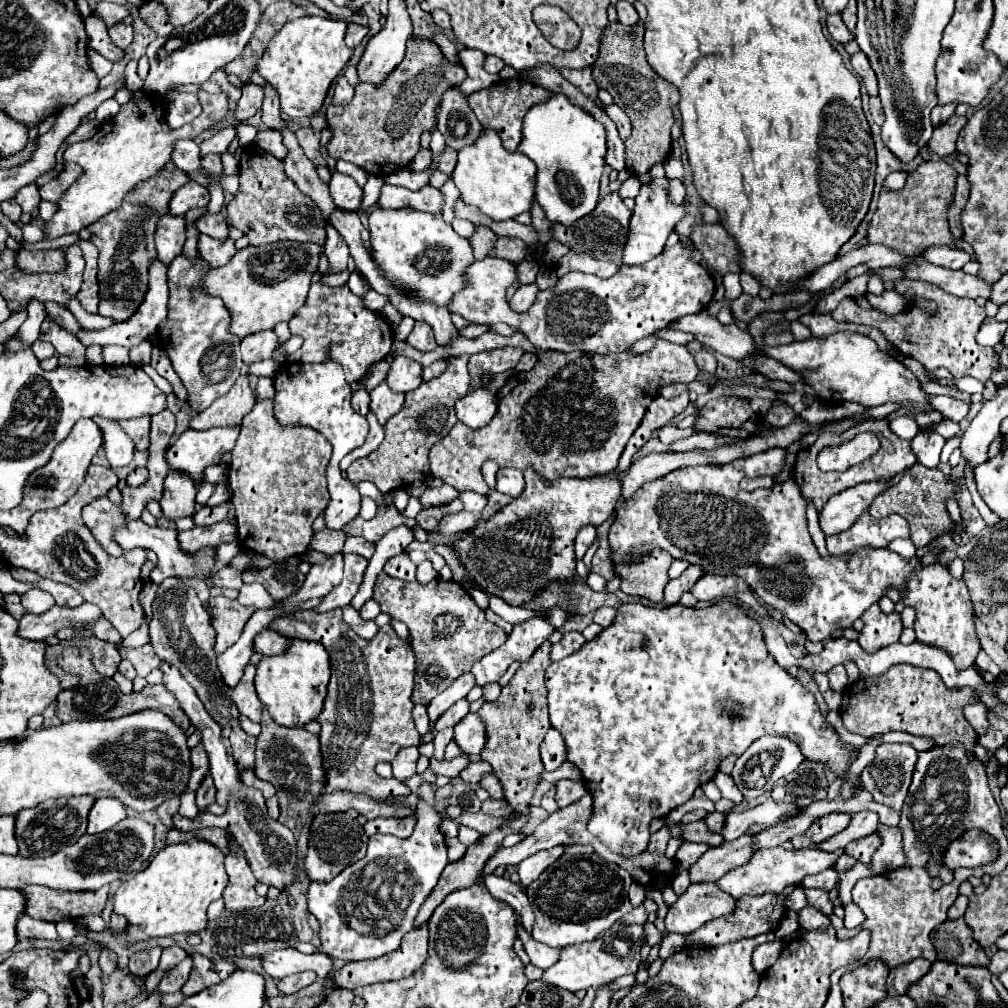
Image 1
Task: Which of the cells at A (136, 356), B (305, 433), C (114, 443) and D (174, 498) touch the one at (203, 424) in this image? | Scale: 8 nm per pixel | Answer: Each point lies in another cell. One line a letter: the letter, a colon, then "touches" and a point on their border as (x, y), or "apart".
A: apart
B: touches (248, 413)
C: apart
D: apart

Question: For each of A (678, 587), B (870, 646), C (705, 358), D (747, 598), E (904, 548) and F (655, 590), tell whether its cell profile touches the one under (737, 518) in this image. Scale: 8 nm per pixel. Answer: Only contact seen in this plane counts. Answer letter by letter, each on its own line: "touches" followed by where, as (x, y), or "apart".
A: touches (699, 565)
B: touches (868, 608)
C: apart
D: touches (736, 576)
E: touches (900, 555)
F: touches (646, 553)

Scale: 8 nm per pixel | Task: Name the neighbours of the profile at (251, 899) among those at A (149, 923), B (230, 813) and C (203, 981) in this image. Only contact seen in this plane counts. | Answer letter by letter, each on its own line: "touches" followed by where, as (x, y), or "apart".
A: touches (226, 874)
B: touches (248, 863)
C: apart

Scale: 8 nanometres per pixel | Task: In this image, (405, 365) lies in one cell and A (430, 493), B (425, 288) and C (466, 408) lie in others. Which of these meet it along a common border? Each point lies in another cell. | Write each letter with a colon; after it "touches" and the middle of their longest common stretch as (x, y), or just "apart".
A: apart
B: apart
C: apart

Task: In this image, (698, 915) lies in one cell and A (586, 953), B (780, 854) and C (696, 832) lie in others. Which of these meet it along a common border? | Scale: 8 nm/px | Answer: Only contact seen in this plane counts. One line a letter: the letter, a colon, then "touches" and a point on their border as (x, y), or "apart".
A: apart
B: touches (724, 891)
C: apart

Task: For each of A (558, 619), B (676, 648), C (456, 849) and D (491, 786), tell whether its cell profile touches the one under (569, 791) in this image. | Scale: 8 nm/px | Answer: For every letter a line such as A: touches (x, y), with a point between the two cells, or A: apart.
A: apart
B: touches (584, 785)
C: apart
D: apart

